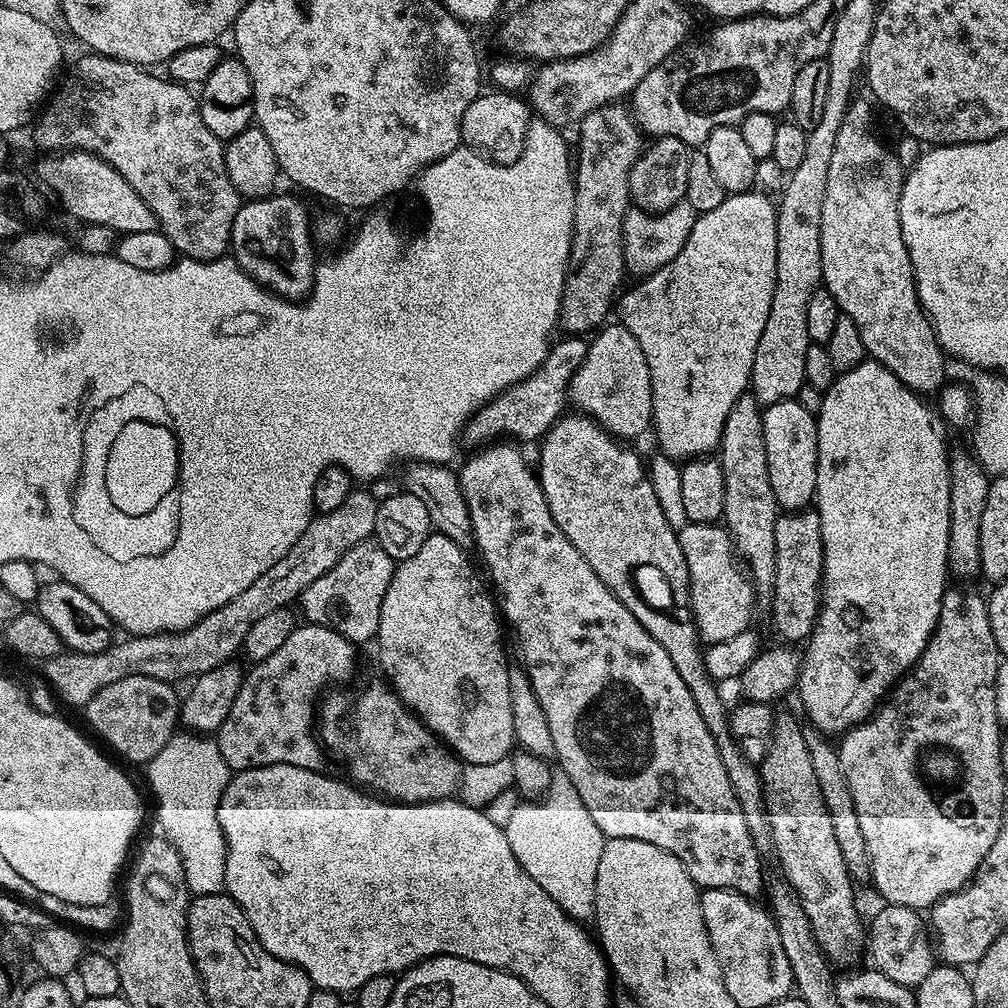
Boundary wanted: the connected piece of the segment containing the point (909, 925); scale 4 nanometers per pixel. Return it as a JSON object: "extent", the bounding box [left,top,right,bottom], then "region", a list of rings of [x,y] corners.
{"extent":[868,904,936,989],"region":[[[887,904],[880,907],[881,909],[875,914],[872,922],[869,921],[868,924],[868,954],[871,954],[872,960],[871,963],[873,964],[873,967],[879,969],[880,972],[882,972],[884,975],[886,975],[888,978],[893,979],[894,982],[896,982],[899,985],[906,986],[910,989],[915,989],[920,986],[920,984],[926,980],[926,975],[930,974],[936,966],[936,952],[932,945],[932,940],[930,937],[929,929],[927,928],[925,919],[924,922],[921,918],[923,916],[917,909],[910,908],[910,907],[904,907],[904,906],[898,906],[897,904]]]}

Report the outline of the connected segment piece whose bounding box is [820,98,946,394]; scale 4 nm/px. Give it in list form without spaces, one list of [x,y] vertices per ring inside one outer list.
[[[858,98],[851,101],[851,104],[845,112],[845,117],[842,118],[841,125],[838,129],[838,136],[835,139],[834,152],[831,155],[830,161],[830,171],[826,174],[826,198],[822,198],[822,226],[820,227],[820,233],[822,234],[822,274],[824,275],[822,284],[823,287],[830,290],[830,294],[834,294],[841,313],[850,318],[854,318],[854,326],[858,326],[858,334],[862,334],[865,353],[867,353],[871,359],[876,360],[880,364],[884,364],[886,370],[893,372],[911,392],[917,394],[933,392],[933,394],[936,394],[939,393],[946,384],[946,353],[944,349],[941,348],[938,338],[934,334],[932,323],[928,320],[928,316],[924,312],[924,307],[920,305],[914,270],[910,262],[910,254],[906,250],[906,242],[902,238],[900,195],[902,194],[906,168],[896,157],[895,151],[893,151],[891,147],[887,148],[887,146],[871,132],[873,105],[871,103],[869,104],[870,105],[864,100],[858,100]]]

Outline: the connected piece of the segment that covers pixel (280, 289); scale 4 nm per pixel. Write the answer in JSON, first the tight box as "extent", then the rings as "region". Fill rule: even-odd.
{"extent":[231,194,318,302],"region":[[[269,194],[241,203],[232,227],[231,255],[269,292],[297,302],[311,293],[318,255],[312,249],[314,228],[308,208],[296,196]]]}

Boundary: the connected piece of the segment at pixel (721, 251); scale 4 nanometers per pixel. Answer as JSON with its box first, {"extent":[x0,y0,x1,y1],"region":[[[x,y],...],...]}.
{"extent":[618,190,778,462],"region":[[[757,190],[737,192],[725,195],[722,206],[709,212],[701,212],[695,217],[693,228],[686,238],[685,245],[672,261],[666,262],[656,272],[643,277],[627,292],[621,291],[618,296],[619,323],[624,325],[630,334],[634,334],[638,346],[642,346],[642,354],[646,354],[646,366],[650,366],[650,382],[652,383],[652,428],[656,432],[656,440],[660,443],[659,451],[671,456],[677,462],[687,462],[693,458],[704,458],[711,450],[719,449],[722,438],[722,426],[726,426],[726,414],[738,402],[738,398],[749,391],[754,366],[754,350],[758,350],[758,338],[762,338],[762,330],[766,330],[766,318],[770,318],[770,302],[774,298],[774,282],[776,281],[776,255],[778,254],[778,234],[776,233],[777,205],[768,196]]]}

